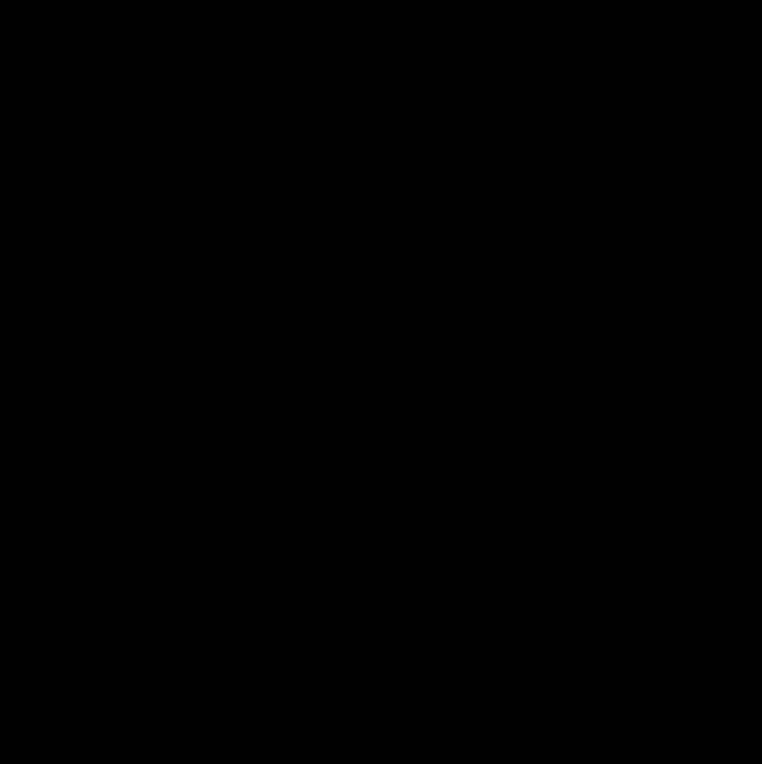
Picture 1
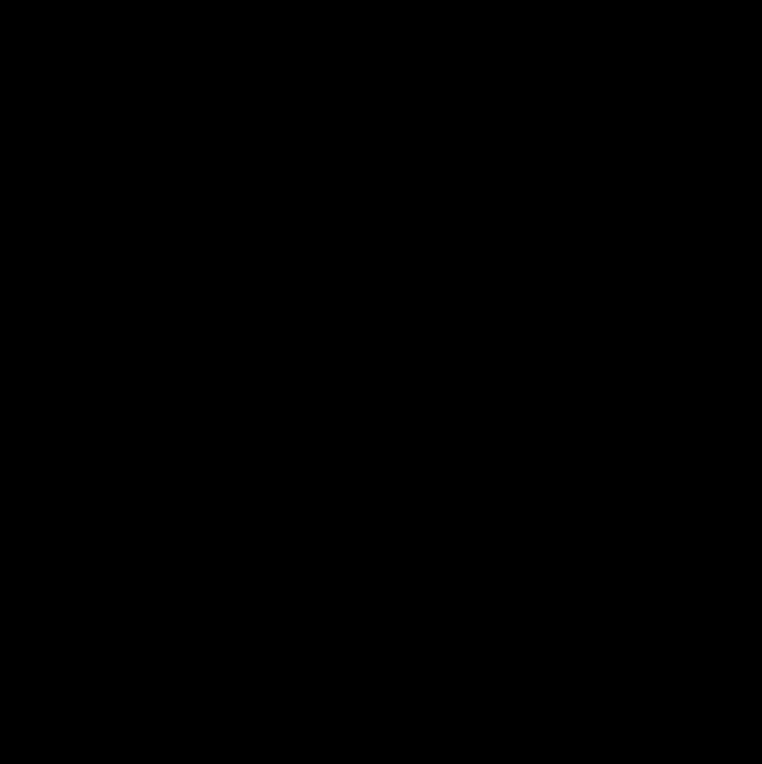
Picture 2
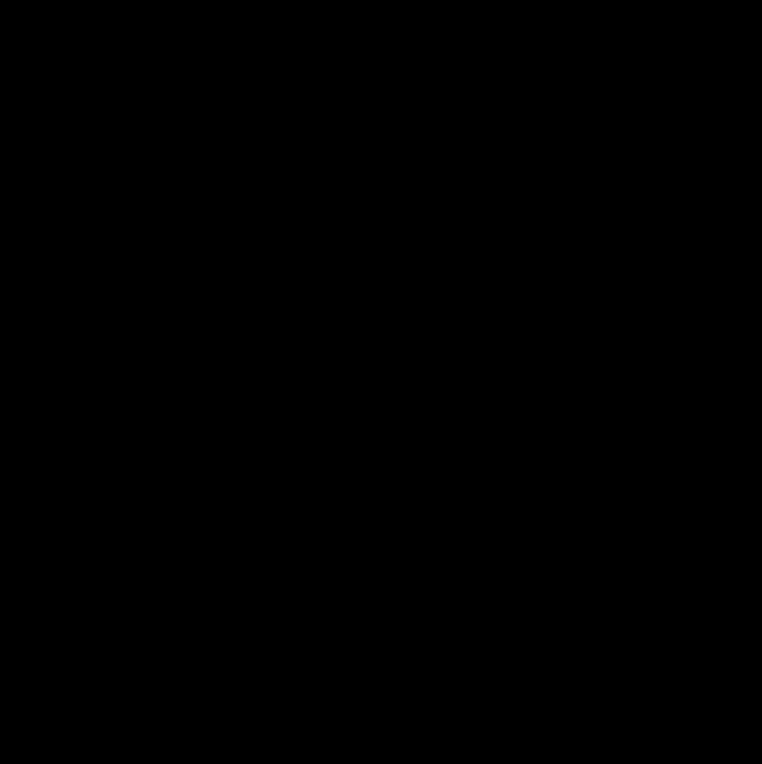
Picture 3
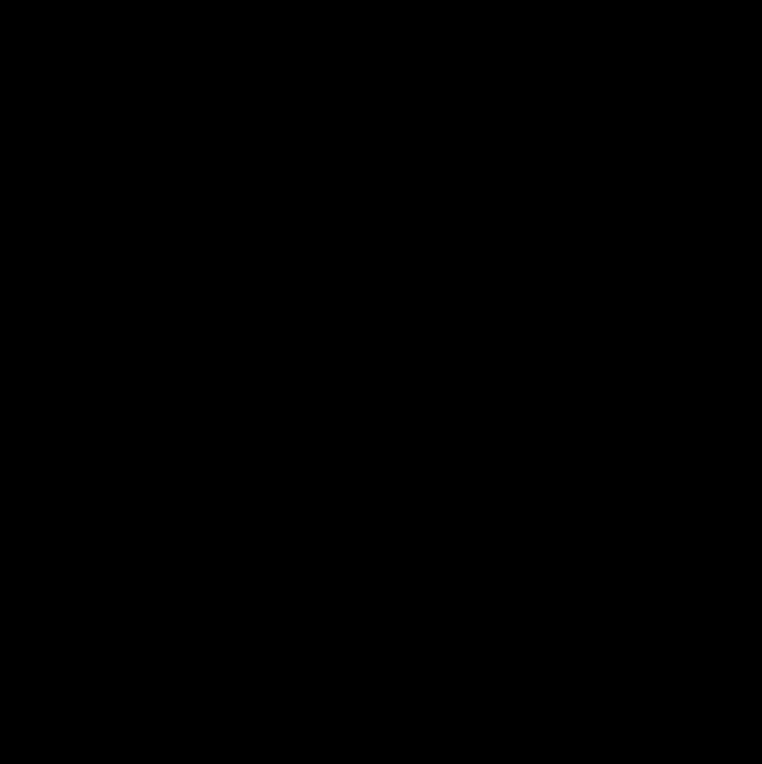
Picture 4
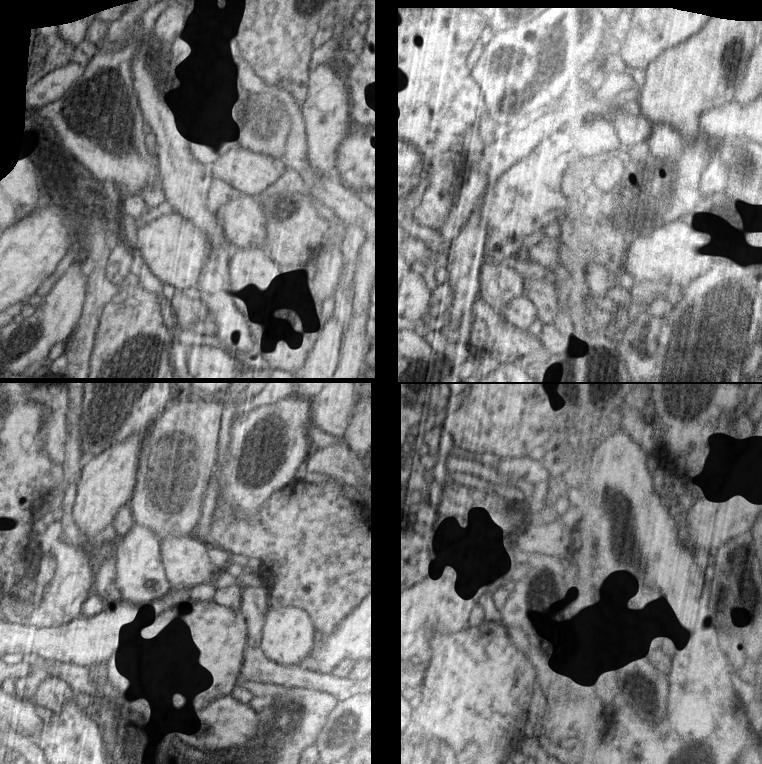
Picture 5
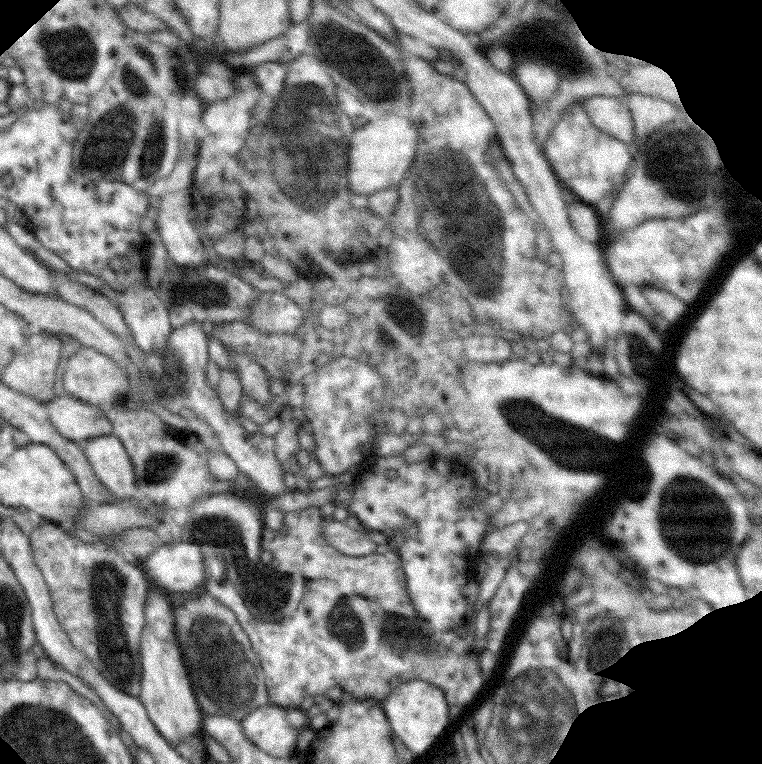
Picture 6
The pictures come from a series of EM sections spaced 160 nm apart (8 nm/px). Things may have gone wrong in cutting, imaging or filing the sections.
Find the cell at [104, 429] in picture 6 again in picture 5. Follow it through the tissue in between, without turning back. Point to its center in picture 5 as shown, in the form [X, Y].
[245, 224]

